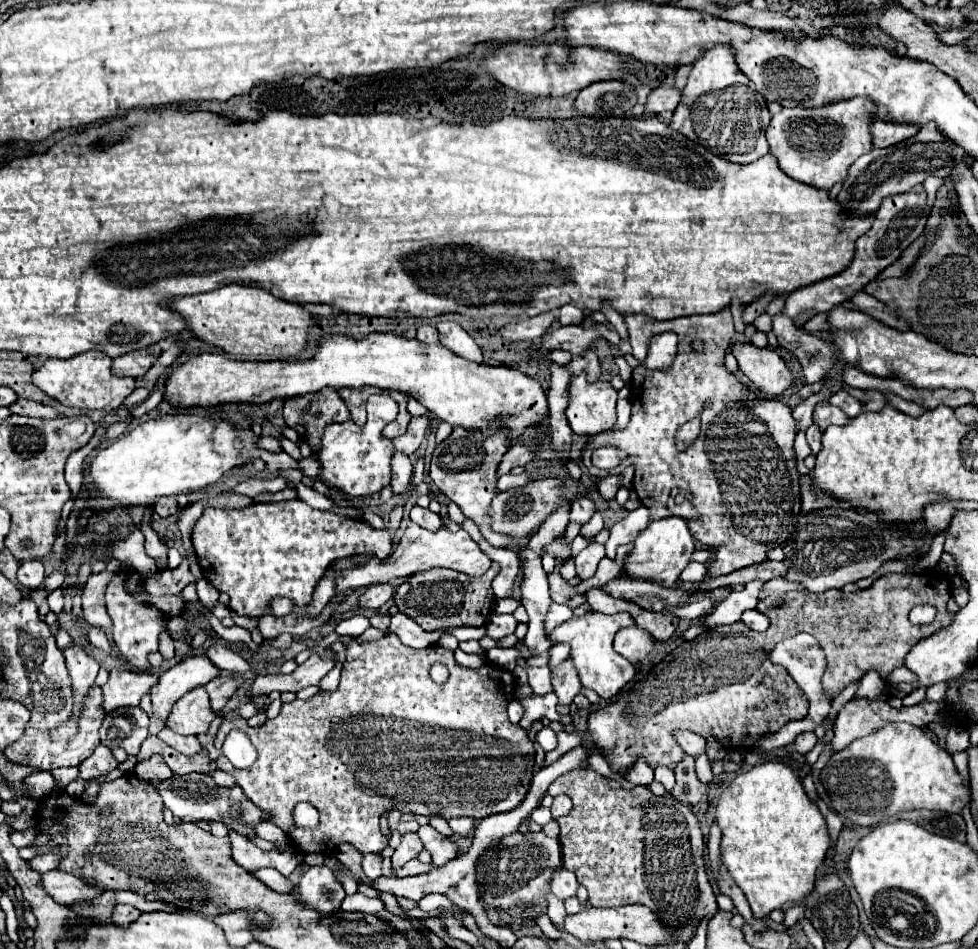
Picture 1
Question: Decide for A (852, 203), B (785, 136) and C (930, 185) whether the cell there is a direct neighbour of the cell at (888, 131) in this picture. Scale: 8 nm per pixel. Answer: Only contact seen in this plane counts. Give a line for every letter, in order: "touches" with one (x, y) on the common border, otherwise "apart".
A: touches (898, 143)
B: touches (871, 133)
C: apart

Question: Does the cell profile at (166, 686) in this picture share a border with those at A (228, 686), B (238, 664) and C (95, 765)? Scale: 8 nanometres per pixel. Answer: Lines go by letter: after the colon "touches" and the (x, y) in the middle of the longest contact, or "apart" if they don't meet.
A: touches (213, 678)
B: touches (214, 664)
C: apart

